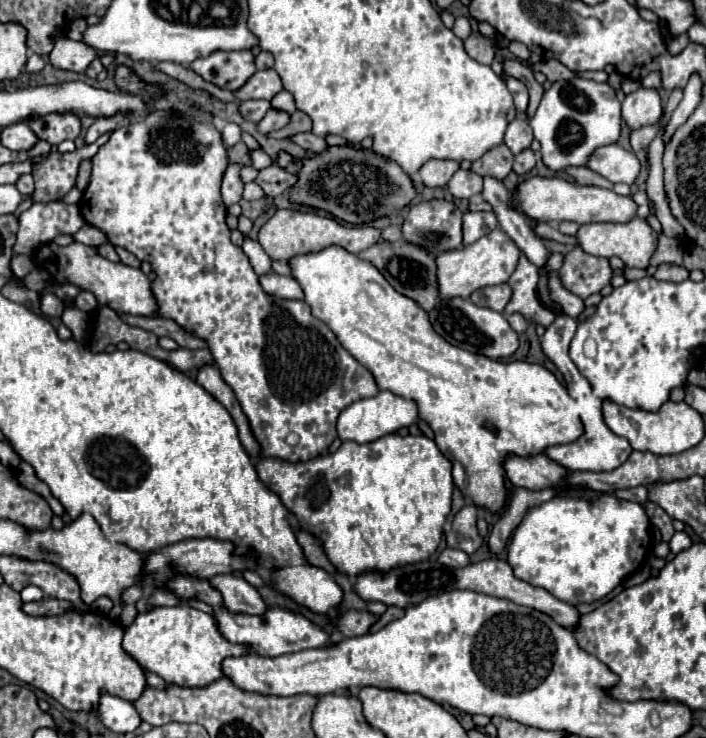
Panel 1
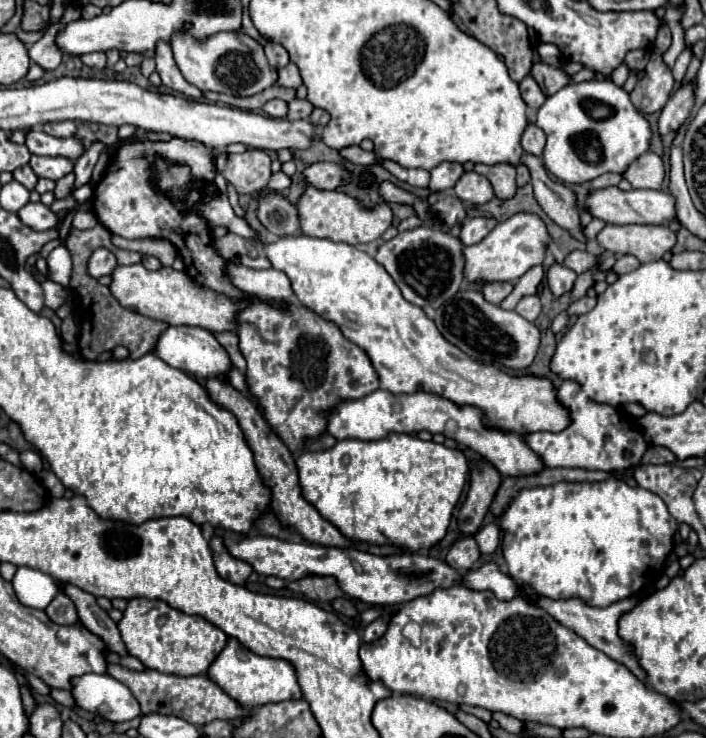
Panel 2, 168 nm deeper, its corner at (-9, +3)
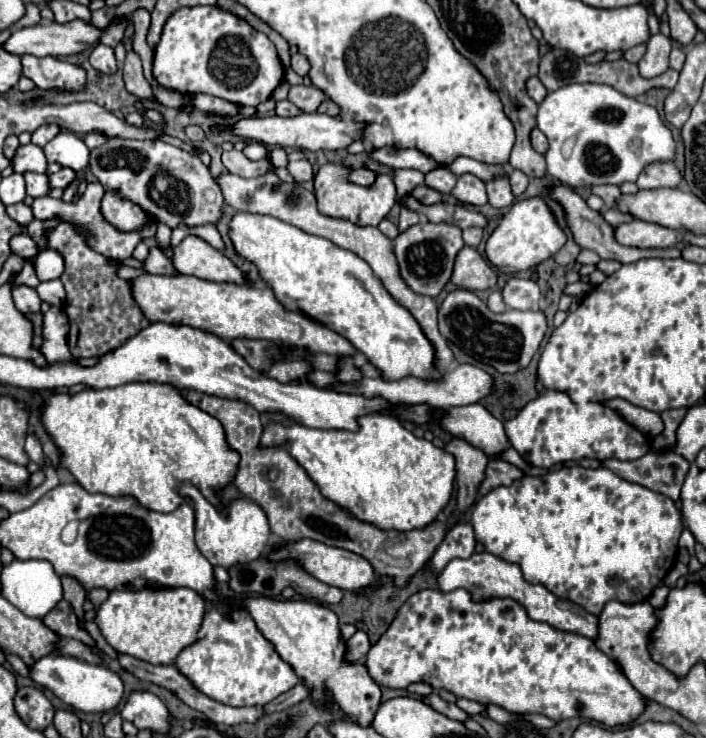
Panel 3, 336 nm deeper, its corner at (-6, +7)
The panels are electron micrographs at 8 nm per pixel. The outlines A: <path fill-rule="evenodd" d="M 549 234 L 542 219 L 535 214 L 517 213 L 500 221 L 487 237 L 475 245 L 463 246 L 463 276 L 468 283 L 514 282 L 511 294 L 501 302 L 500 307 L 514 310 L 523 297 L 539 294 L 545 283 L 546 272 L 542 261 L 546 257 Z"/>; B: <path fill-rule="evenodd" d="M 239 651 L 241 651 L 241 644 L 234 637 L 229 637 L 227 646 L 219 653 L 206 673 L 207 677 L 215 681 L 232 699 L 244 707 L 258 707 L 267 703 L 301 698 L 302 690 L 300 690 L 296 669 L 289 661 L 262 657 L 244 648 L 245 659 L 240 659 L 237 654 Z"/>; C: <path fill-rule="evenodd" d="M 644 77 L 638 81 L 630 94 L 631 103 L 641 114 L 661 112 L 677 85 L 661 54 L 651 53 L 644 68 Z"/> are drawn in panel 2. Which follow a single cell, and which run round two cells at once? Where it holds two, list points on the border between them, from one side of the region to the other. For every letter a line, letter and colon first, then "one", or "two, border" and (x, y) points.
A: two, border (541, 264), (534, 264), (514, 282)
B: one
C: one

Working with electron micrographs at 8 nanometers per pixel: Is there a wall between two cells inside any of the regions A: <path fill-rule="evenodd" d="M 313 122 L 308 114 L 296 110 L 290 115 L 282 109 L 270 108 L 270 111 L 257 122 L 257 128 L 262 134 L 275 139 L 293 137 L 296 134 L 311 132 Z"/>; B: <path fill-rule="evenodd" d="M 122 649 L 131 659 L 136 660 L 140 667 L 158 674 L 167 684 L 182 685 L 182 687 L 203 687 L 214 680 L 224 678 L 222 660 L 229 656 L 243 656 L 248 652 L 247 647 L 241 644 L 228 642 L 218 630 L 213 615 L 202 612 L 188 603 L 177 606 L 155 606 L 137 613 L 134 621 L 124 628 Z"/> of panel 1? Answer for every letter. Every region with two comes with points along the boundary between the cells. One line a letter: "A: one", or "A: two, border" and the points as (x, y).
A: two, border (291, 115), (289, 121), (283, 127), (272, 130), (268, 134)
B: one

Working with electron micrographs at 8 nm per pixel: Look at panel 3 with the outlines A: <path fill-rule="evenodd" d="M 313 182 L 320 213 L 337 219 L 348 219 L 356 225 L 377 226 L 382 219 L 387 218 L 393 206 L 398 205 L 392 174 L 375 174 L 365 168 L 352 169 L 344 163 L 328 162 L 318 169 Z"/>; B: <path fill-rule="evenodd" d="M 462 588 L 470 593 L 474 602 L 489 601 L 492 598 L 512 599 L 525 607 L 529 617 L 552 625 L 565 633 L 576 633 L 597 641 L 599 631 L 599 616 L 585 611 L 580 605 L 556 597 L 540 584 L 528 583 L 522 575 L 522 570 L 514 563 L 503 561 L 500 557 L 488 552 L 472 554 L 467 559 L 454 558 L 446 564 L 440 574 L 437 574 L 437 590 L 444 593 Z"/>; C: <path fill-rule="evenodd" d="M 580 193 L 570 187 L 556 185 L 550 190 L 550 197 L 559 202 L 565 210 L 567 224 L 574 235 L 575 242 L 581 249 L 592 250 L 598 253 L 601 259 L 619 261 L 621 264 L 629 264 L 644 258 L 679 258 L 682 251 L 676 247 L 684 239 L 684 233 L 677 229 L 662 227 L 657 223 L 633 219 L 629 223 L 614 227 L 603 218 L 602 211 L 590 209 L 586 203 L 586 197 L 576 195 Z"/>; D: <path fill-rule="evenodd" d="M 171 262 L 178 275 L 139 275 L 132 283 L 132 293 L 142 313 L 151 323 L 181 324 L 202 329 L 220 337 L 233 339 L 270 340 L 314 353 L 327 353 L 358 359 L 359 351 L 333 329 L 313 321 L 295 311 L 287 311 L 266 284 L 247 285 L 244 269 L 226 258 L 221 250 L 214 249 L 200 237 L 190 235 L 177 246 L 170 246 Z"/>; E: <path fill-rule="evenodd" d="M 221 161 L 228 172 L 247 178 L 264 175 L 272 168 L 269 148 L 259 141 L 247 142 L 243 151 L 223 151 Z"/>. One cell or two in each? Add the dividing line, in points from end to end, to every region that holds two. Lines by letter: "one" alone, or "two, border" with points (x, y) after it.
A: two, border (353, 169), (348, 177), (362, 185), (369, 185), (376, 174)
B: one
C: two, border (615, 228), (614, 237), (621, 244), (627, 246), (637, 246), (639, 248), (675, 246)
D: two, border (179, 274), (190, 274), (218, 282), (227, 281), (244, 284)
E: two, border (243, 151), (243, 154), (251, 160), (266, 159), (269, 162)

